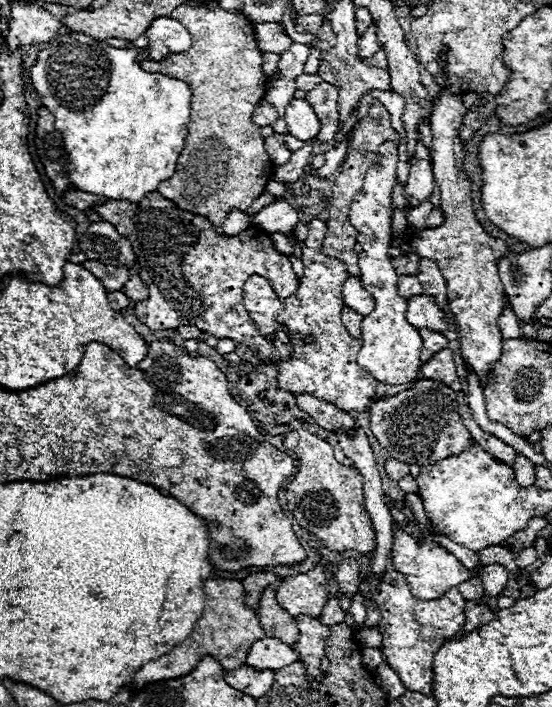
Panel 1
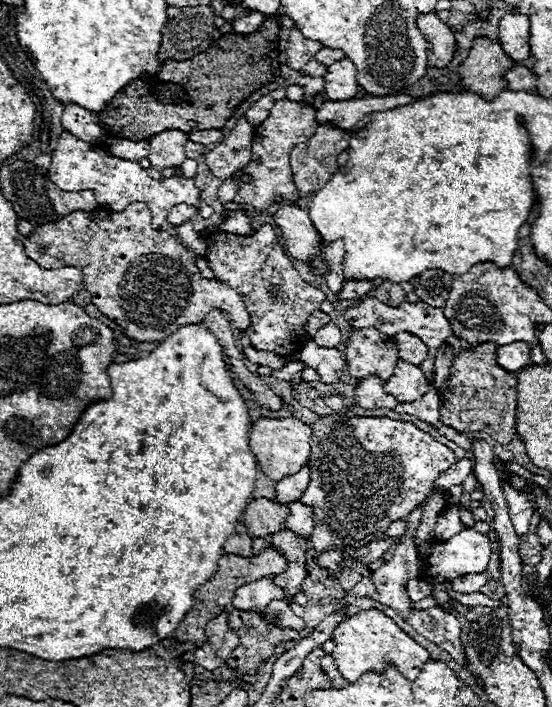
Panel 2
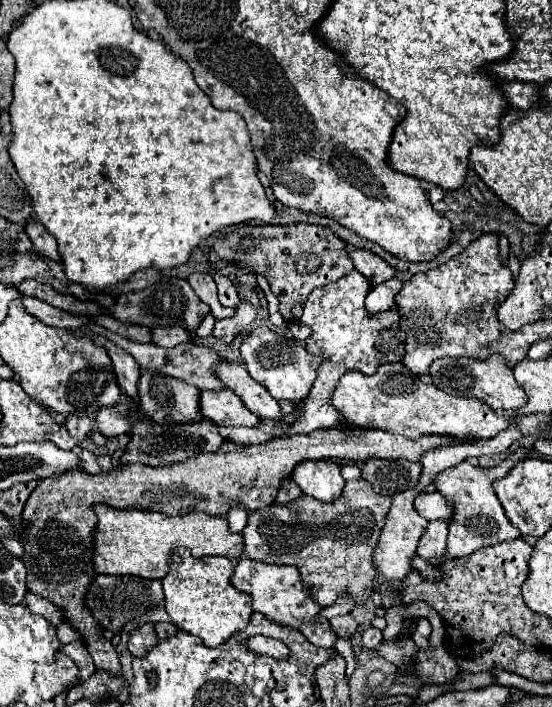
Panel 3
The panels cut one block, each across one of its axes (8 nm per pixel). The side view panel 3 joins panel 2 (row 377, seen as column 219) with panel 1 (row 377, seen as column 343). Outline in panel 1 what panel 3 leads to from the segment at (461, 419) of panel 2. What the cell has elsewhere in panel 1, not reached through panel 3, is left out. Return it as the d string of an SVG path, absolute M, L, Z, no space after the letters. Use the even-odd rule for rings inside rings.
M444 348L436 356L432 356L422 366L422 376L430 378L430 380L438 380L442 384L448 384L456 392L462 390L462 382L460 382L458 374L456 374L456 366L454 366L454 358L452 358L452 350L450 348Z

